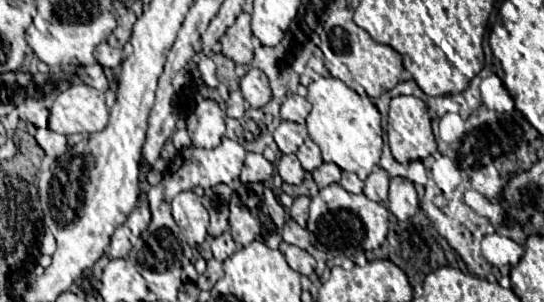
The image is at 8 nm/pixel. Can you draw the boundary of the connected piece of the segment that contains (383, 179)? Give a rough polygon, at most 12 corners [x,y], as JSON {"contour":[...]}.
{"contour":[[375,167],[365,179],[363,193],[377,203],[387,203],[389,175]]}

